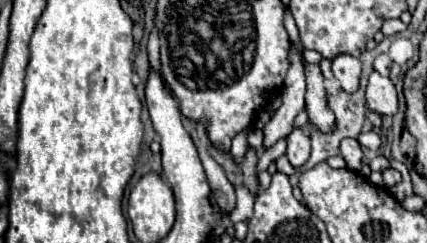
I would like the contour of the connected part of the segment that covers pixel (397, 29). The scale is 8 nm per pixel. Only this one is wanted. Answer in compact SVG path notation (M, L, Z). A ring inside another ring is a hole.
M387 19L385 23L383 23L383 33L385 35L397 35L397 33L401 33L401 31L405 31L407 29L407 25L401 21L401 19Z

